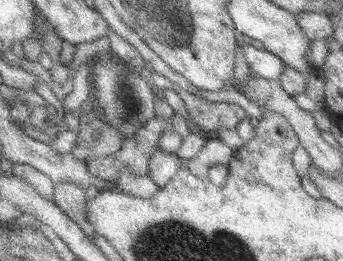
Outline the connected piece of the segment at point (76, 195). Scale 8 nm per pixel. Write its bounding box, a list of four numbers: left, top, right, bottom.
[54,183,95,240]

